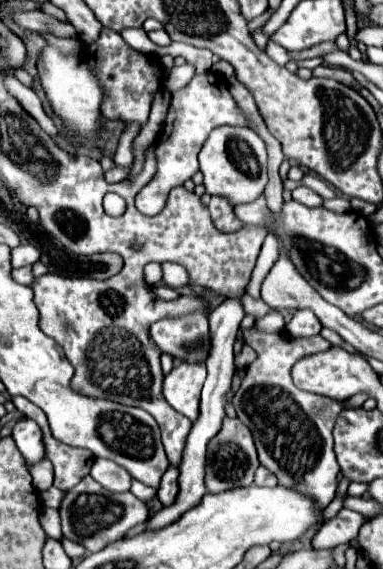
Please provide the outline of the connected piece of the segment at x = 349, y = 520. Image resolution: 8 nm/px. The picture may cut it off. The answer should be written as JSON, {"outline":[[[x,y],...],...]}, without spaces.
{"outline":[[[343,507],[333,519],[329,519],[321,525],[321,529],[317,531],[317,535],[313,537],[311,543],[315,549],[331,549],[341,543],[349,543],[351,539],[357,537],[357,533],[365,521],[367,519],[363,515]]]}

